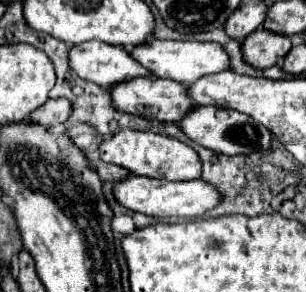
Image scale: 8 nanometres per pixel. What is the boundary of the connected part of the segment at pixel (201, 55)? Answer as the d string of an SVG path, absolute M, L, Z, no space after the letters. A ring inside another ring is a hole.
M154 39L148 43L148 47L134 47L130 51L138 63L142 63L152 75L164 77L164 79L174 79L182 85L192 85L200 77L210 75L210 73L220 73L230 69L230 57L220 47L220 43L200 43L200 41L160 41Z

